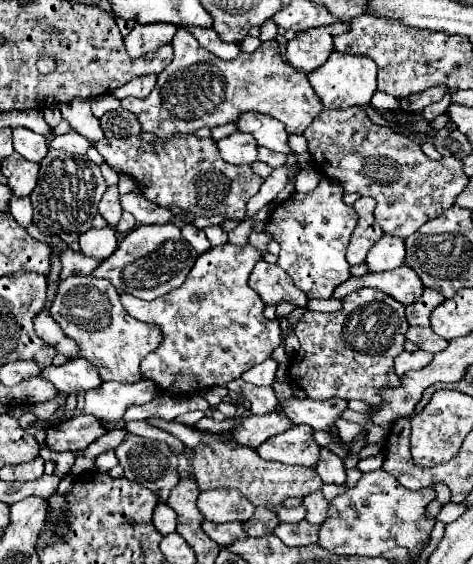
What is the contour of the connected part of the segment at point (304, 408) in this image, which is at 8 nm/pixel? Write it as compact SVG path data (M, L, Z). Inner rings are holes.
M339 397L325 401L291 399L283 405L283 411L287 411L287 417L295 425L309 425L313 429L329 431L341 419L343 411L347 411L347 401Z

